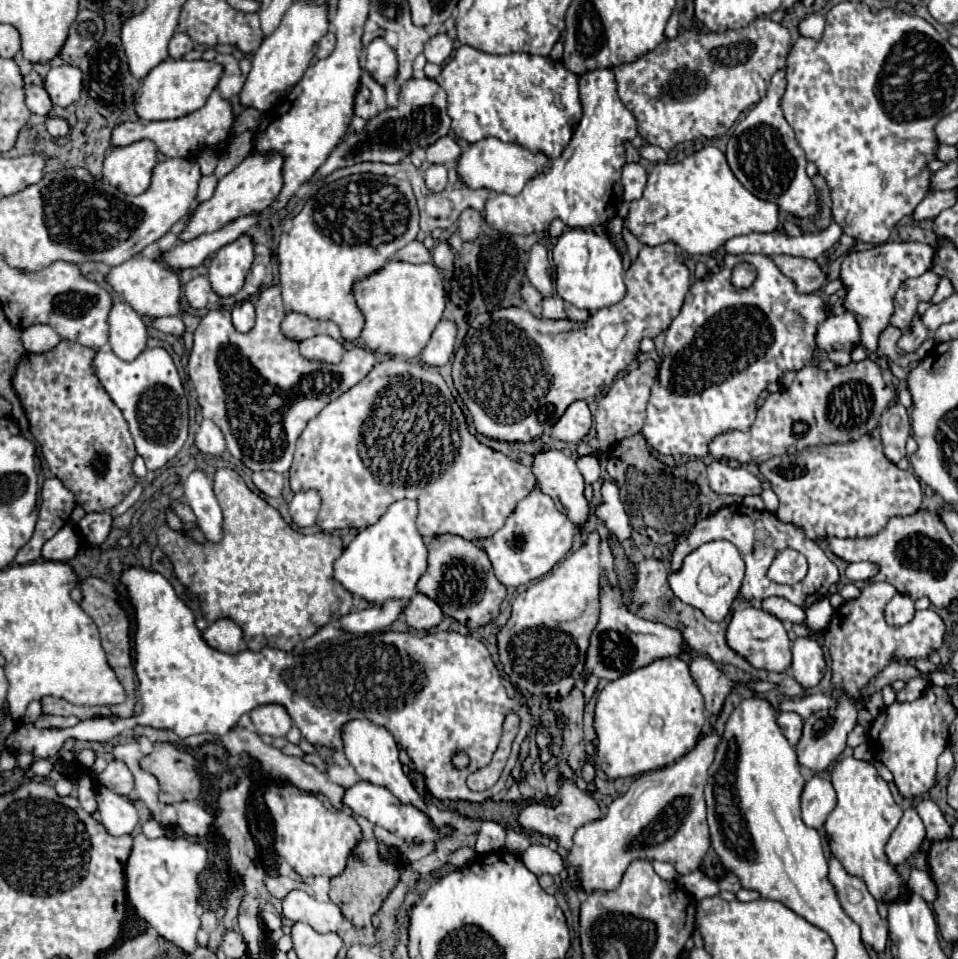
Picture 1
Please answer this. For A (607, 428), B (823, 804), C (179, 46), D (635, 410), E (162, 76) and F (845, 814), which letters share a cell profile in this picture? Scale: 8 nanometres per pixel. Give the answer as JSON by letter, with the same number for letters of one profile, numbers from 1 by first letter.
{"A":1,"B":2,"C":3,"D":1,"E":4,"F":5}

